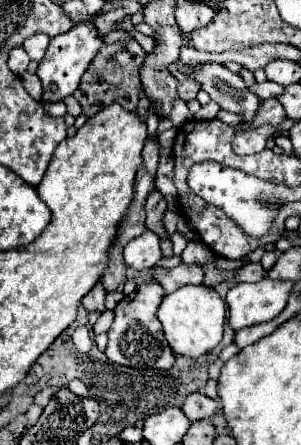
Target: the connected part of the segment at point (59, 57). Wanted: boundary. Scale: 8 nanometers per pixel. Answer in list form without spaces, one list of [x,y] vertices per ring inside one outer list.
[[[78,23],[68,33],[52,37],[50,45],[46,49],[46,55],[38,63],[38,69],[36,69],[36,75],[42,81],[42,91],[44,91],[42,101],[56,103],[56,101],[62,101],[64,97],[72,95],[78,89],[80,79],[82,79],[84,71],[88,69],[92,57],[98,53],[100,45],[102,45],[102,39],[96,33],[92,23]]]

